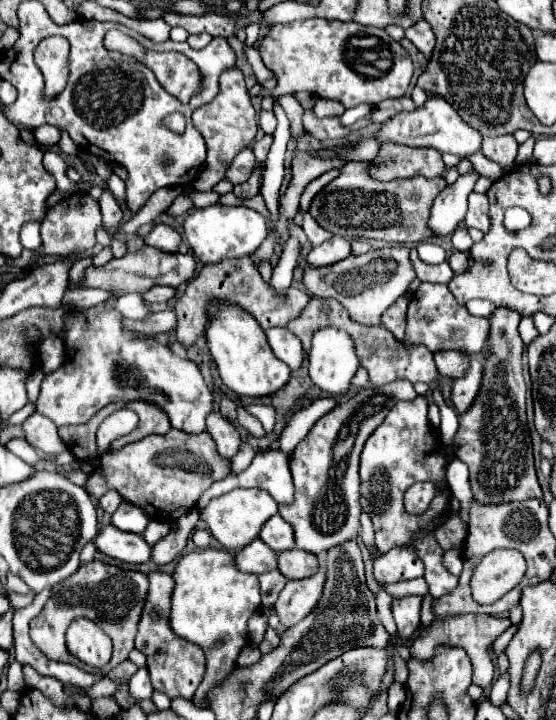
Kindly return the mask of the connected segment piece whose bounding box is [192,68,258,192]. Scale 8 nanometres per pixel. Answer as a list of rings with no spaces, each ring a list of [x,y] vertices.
[[[232,68],[230,72],[224,72],[219,80],[219,90],[212,102],[196,109],[192,114],[192,122],[196,130],[204,136],[208,146],[208,158],[204,164],[204,170],[200,170],[200,176],[194,180],[194,188],[198,192],[212,190],[214,184],[218,184],[226,172],[226,164],[234,158],[234,154],[248,148],[256,136],[258,120],[256,110],[252,106],[252,98],[244,86],[244,76],[238,68]]]

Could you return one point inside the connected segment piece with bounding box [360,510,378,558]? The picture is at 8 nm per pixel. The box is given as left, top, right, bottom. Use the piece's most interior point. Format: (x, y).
(367, 535)

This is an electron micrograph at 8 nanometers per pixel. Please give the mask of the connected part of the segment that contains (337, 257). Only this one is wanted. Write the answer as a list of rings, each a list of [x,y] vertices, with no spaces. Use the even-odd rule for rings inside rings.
[[[334,236],[332,240],[320,244],[320,246],[314,246],[308,256],[306,256],[306,262],[314,268],[320,268],[320,266],[330,266],[334,262],[340,262],[342,258],[350,256],[350,244],[348,240],[340,238],[340,236]]]

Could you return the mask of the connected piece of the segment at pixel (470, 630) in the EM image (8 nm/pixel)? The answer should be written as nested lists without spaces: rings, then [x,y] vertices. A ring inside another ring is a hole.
[[[452,614],[444,618],[434,620],[432,626],[428,626],[412,644],[410,652],[414,658],[424,660],[426,656],[430,656],[430,652],[434,652],[434,648],[438,644],[454,644],[454,646],[462,646],[466,648],[472,664],[474,664],[474,684],[478,686],[486,686],[492,682],[494,678],[494,664],[492,664],[492,656],[490,656],[490,646],[492,642],[506,630],[510,628],[510,620],[508,618],[494,618],[488,614]]]

